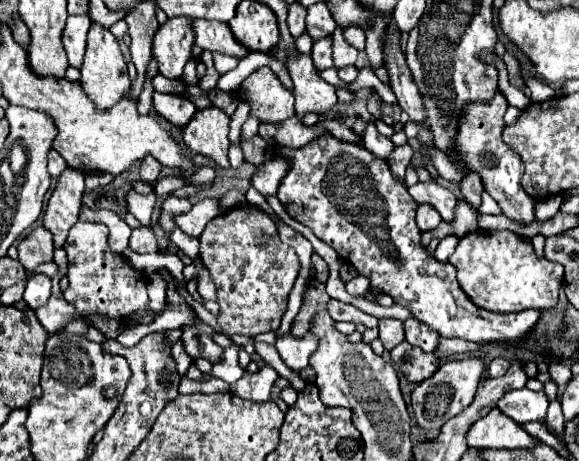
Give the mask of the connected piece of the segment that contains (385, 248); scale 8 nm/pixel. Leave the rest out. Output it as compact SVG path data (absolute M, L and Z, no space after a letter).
M332 136L314 140L300 150L276 148L274 152L294 162L290 172L284 176L278 188L278 198L282 206L286 208L286 212L298 222L302 222L304 226L308 226L322 242L334 248L346 264L352 264L358 270L358 274L366 276L374 290L392 296L396 304L410 310L410 314L416 320L420 320L422 324L438 332L442 338L462 338L462 340L472 340L478 344L480 342L504 342L504 340L518 342L526 332L532 330L532 326L536 324L540 316L538 310L500 314L500 312L490 312L490 310L476 306L466 296L466 292L460 288L456 280L456 268L450 262L436 260L428 252L428 246L424 246L420 240L422 232L414 220L414 210L418 204L408 194L406 184L394 178L390 164L386 160L372 156L360 144L342 142Z

